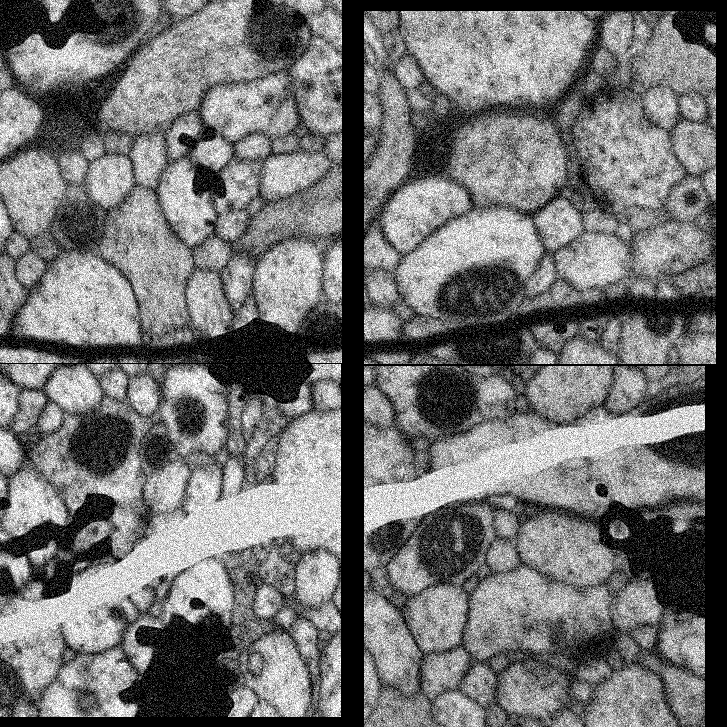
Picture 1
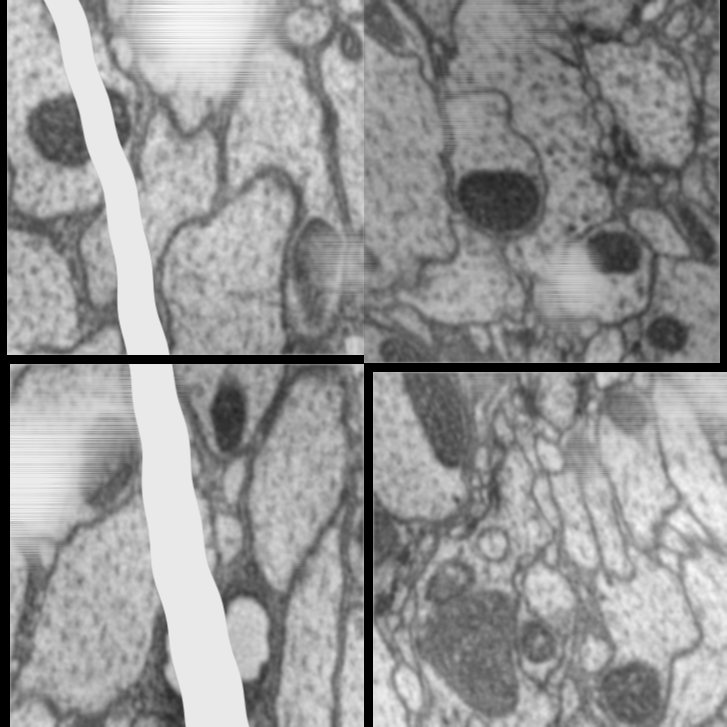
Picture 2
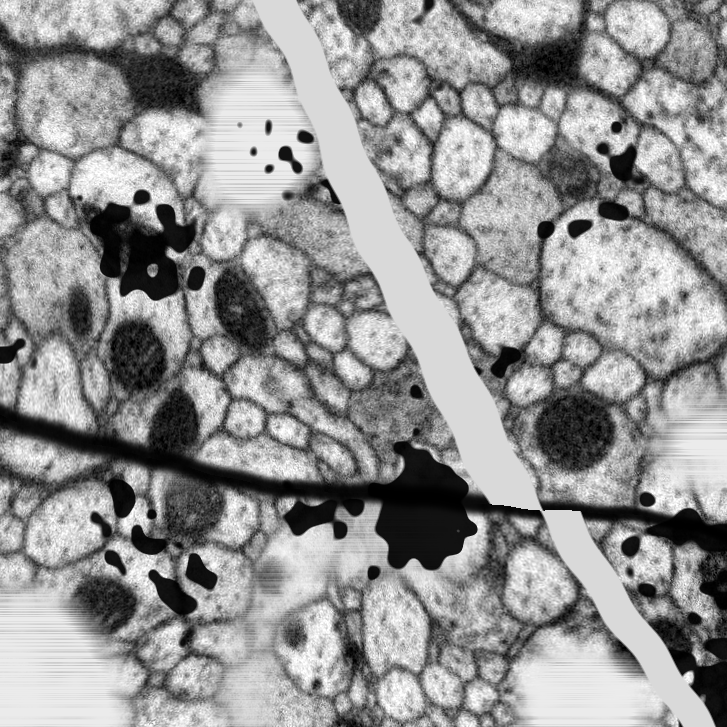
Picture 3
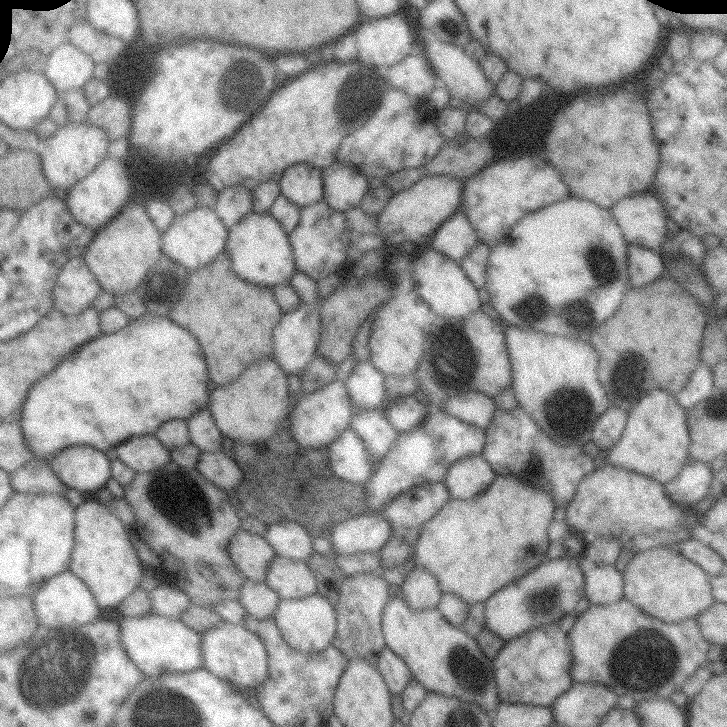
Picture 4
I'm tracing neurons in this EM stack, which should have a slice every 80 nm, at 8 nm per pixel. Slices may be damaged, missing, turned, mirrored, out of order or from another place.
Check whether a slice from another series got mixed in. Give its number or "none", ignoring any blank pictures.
2

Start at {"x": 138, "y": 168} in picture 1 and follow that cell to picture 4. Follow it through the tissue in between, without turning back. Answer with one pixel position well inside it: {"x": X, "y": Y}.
{"x": 233, "y": 204}

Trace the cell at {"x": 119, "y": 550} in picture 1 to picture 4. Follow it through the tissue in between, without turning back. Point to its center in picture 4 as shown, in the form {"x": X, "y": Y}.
{"x": 179, "y": 514}

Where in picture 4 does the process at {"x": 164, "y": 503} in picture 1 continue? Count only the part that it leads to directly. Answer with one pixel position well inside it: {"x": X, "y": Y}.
{"x": 253, "y": 548}

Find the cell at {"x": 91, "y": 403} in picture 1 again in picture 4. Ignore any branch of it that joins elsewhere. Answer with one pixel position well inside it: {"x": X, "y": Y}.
{"x": 148, "y": 453}

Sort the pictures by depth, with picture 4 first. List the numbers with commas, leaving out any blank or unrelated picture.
4, 3, 1

